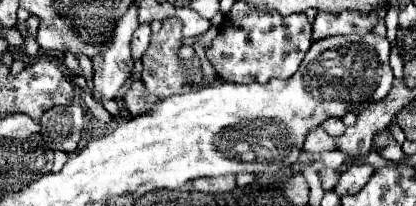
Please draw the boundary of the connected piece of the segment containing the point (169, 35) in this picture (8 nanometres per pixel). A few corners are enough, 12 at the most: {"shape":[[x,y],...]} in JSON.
{"shape":[[166,18],[142,56],[142,82],[162,98],[180,94],[176,52],[182,22]]}

